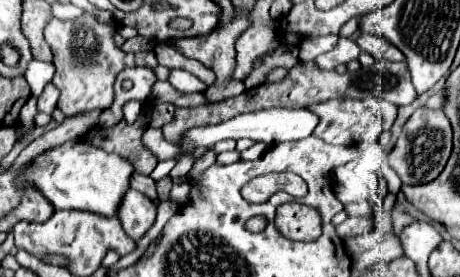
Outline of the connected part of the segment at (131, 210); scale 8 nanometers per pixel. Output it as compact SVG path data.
M130 189L118 211L118 217L120 217L122 227L128 233L128 237L132 237L134 241L142 239L144 233L154 225L156 209L158 209L158 205L150 197L142 195L136 189Z

